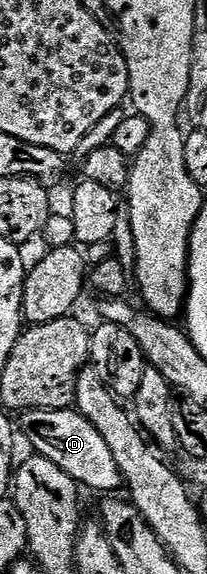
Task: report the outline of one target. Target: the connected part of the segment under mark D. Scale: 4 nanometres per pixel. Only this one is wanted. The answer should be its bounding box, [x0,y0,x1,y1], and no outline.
[20,410,122,493]

